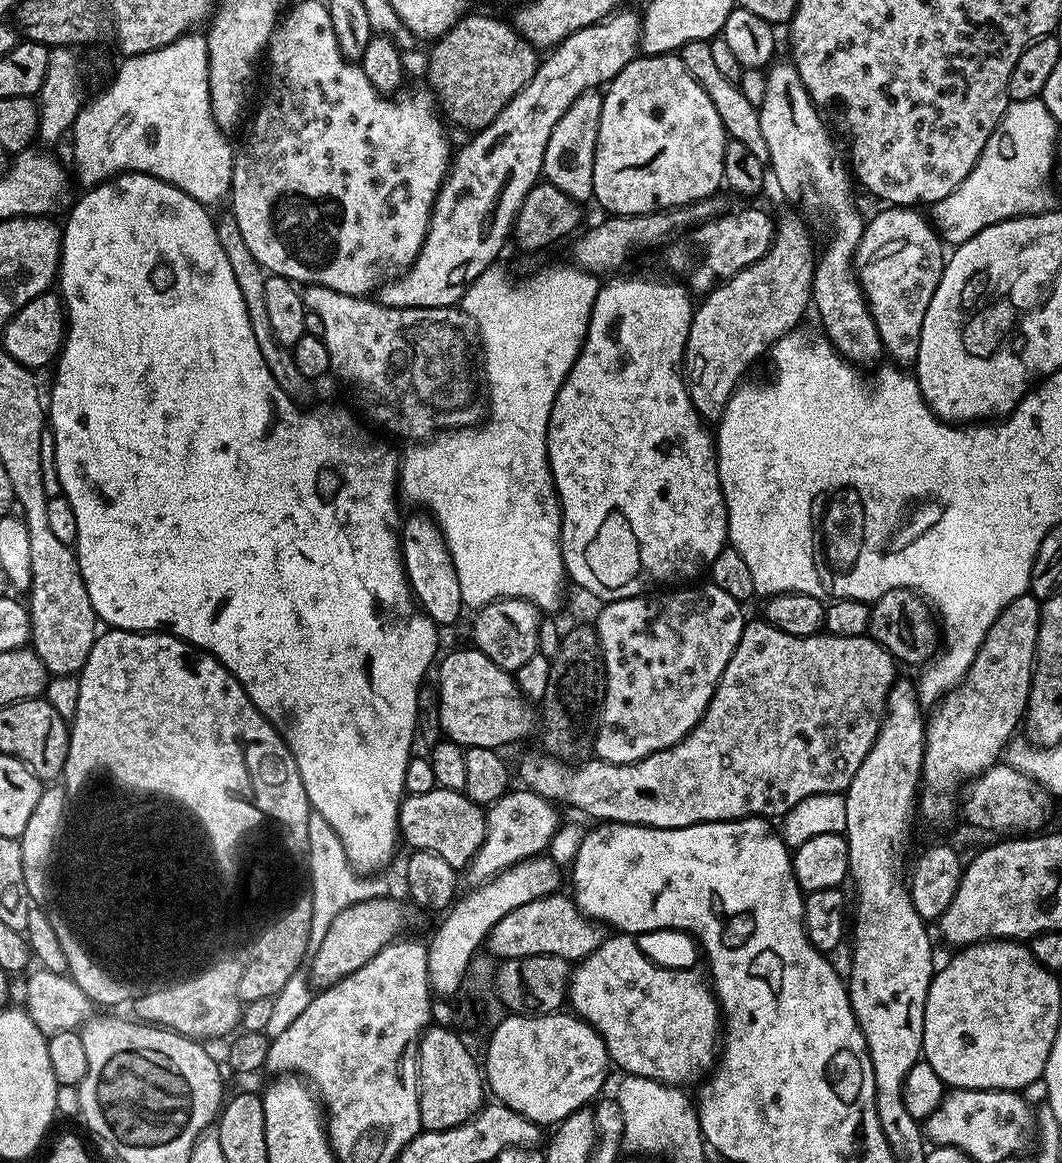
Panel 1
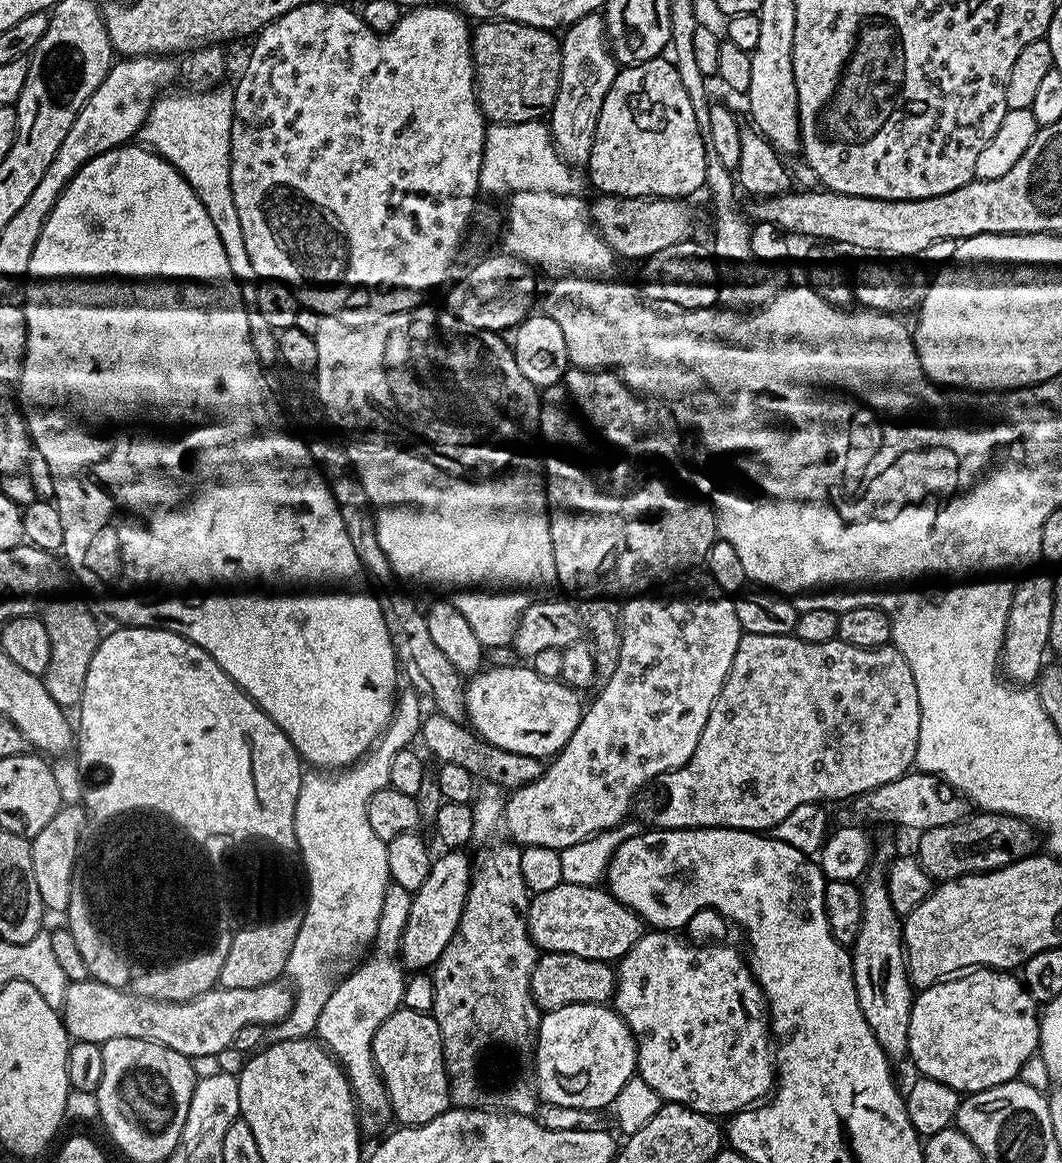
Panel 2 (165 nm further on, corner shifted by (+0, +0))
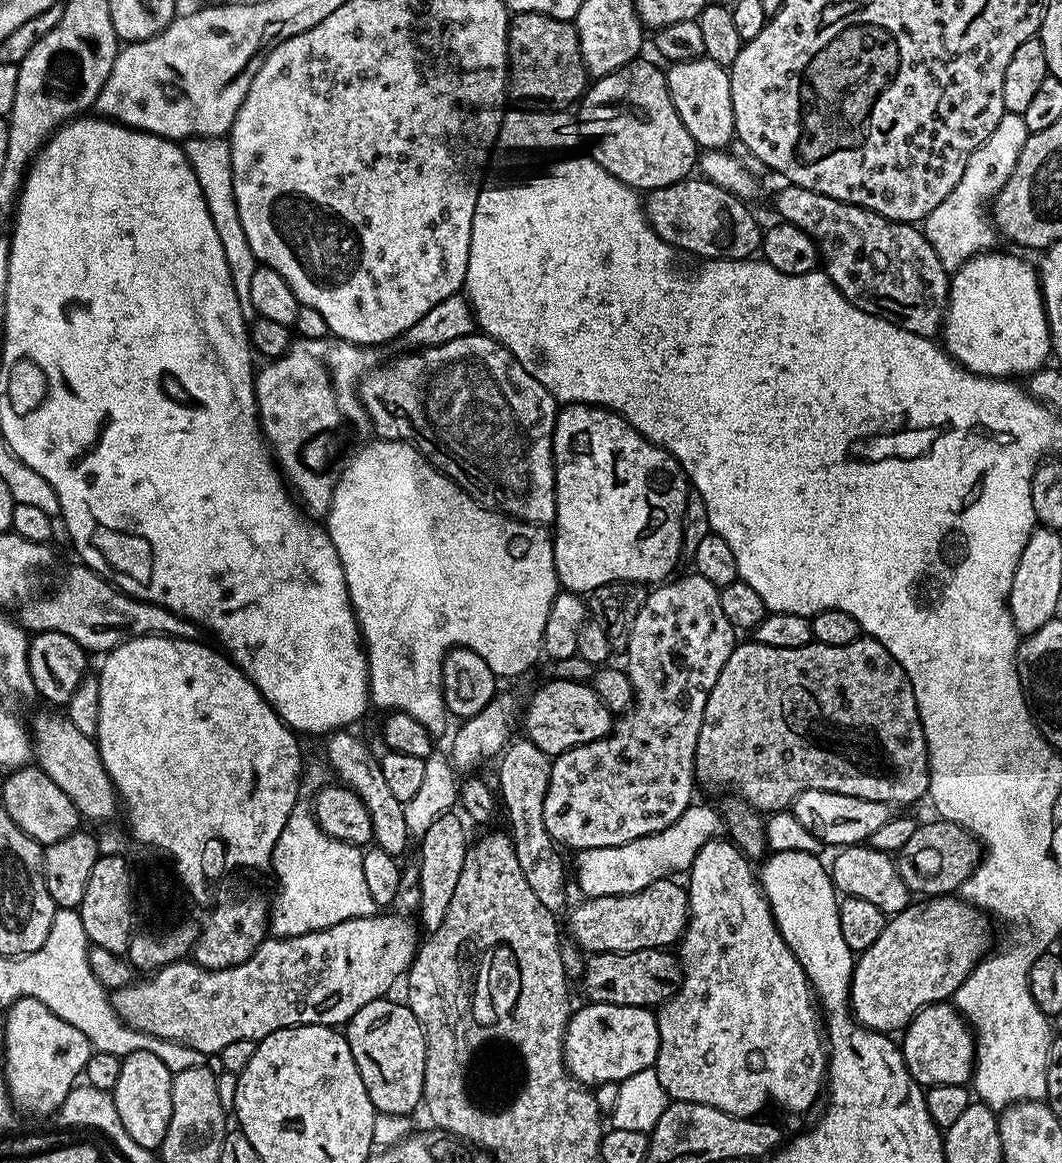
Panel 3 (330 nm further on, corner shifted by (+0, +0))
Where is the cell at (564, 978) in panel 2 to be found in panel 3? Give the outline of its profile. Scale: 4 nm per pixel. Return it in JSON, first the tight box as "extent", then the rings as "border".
{"extent":[582,948,684,1008],"border":[[[659,948],[633,952],[597,952],[587,957],[582,968],[584,992],[593,1004],[625,1004],[652,1008],[665,1004],[684,981],[679,959],[671,951]]]}

